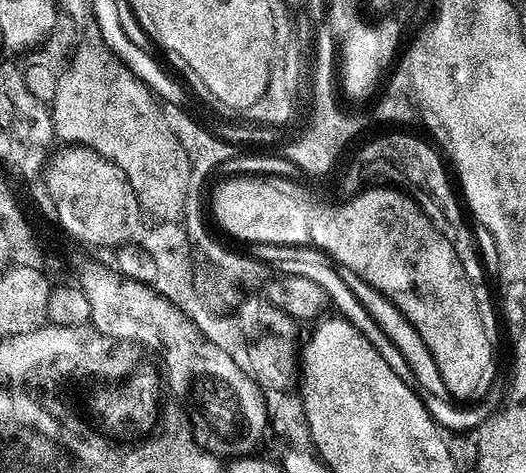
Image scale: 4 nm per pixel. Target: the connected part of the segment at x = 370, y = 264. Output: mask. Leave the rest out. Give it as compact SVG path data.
M233 175L218 193L218 214L231 231L247 238L249 245L311 245L335 261L341 269L349 268L358 279L365 280L374 291L381 292L408 319L409 326L420 335L425 350L432 355L432 364L440 375L444 392L452 388L455 396L484 393L484 380L490 378L488 340L484 340L480 320L476 320L476 310L480 304L472 293L472 284L467 276L469 273L452 242L434 230L411 196L392 186L368 186L365 192L341 204L303 204L290 193L280 191L284 190L277 185L264 183L255 175Z

